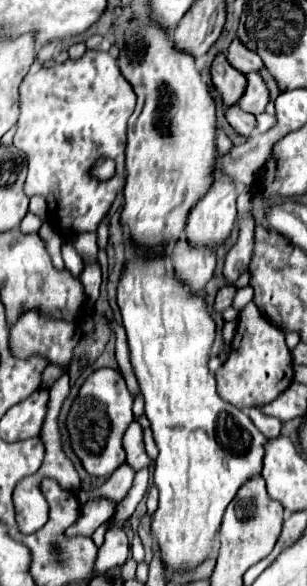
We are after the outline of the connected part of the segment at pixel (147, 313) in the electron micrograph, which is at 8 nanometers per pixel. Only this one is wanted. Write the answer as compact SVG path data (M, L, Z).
M137 254L137 258L129 258L127 264L125 264L125 270L123 270L123 276L121 276L121 282L119 282L119 288L117 288L117 304L121 308L121 316L123 316L123 326L127 330L127 340L129 340L129 352L131 352L131 366L133 366L133 372L135 372L135 378L139 382L139 388L141 388L141 394L145 398L145 414L151 422L151 430L153 430L153 438L157 442L157 448L159 448L159 456L155 460L155 486L159 490L159 508L155 512L155 518L153 518L153 524L151 524L151 534L155 536L157 544L159 544L159 550L161 550L161 556L163 556L163 562L171 568L171 570L191 570L195 568L199 562L203 562L211 552L213 552L213 538L215 534L219 532L219 526L221 526L221 520L223 520L223 514L225 514L225 508L227 504L231 502L231 498L235 498L239 486L243 486L243 482L247 482L247 478L255 478L255 476L261 476L261 468L263 468L263 444L267 444L267 436L263 436L251 422L249 414L239 410L237 406L225 402L219 398L217 390L215 390L215 376L207 370L207 358L209 358L209 352L211 352L211 344L213 344L213 338L215 338L215 322L209 314L209 310L205 308L203 300L199 296L193 296L175 276L173 272L167 272L165 268L165 262L161 256L155 256L155 258L147 258L143 254Z

